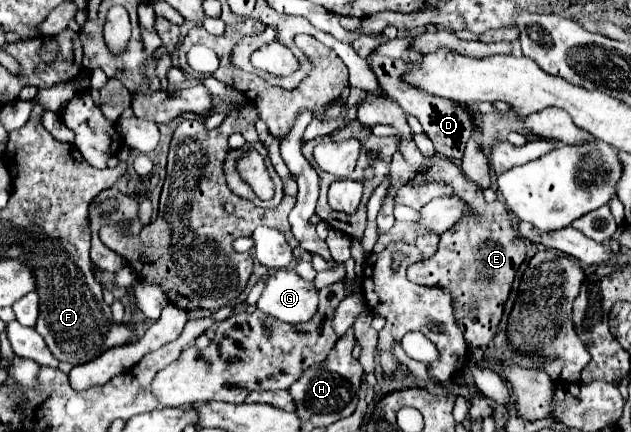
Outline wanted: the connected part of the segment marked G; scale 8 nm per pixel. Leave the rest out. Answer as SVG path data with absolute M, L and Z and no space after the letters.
M278 269L268 277L256 307L286 323L306 323L318 311L318 289L294 269Z

